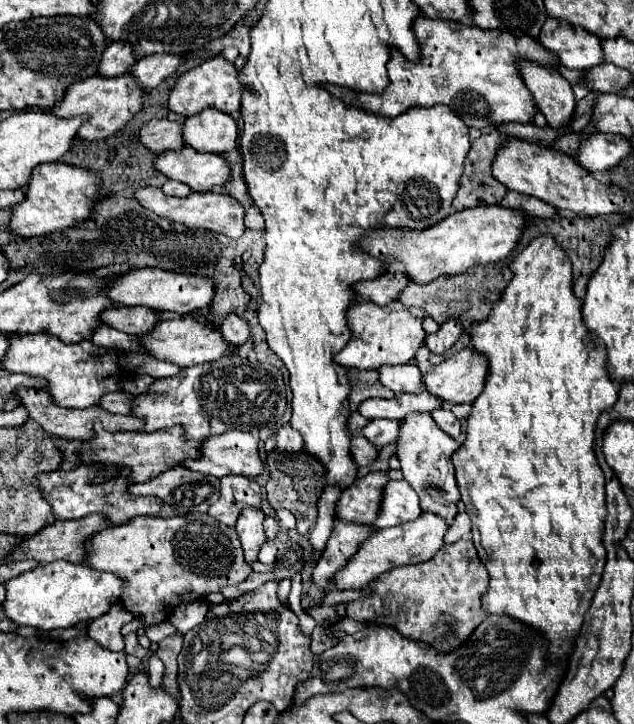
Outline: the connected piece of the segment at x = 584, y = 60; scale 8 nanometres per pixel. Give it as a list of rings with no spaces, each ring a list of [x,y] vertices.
[[[548,17],[542,25],[538,41],[568,69],[590,69],[592,65],[602,63],[598,37],[592,37],[592,33],[584,33],[584,29],[576,29],[552,17]]]

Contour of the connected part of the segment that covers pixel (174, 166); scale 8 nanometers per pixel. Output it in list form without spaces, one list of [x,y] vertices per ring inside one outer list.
[[[186,145],[178,151],[162,151],[152,167],[168,179],[186,183],[192,191],[220,189],[230,181],[230,169],[222,155],[200,153]]]

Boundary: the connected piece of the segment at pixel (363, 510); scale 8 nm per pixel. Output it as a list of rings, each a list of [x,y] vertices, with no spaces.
[[[374,471],[362,479],[356,479],[344,489],[336,503],[336,519],[344,523],[372,525],[380,509],[380,493],[388,483],[388,475]]]

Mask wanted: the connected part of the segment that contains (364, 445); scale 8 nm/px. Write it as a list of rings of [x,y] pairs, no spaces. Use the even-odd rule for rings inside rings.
[[[356,433],[350,439],[350,455],[352,455],[352,461],[358,467],[364,467],[364,465],[370,465],[376,459],[378,449],[374,449],[374,445],[368,443],[368,439],[364,439],[364,435]]]

